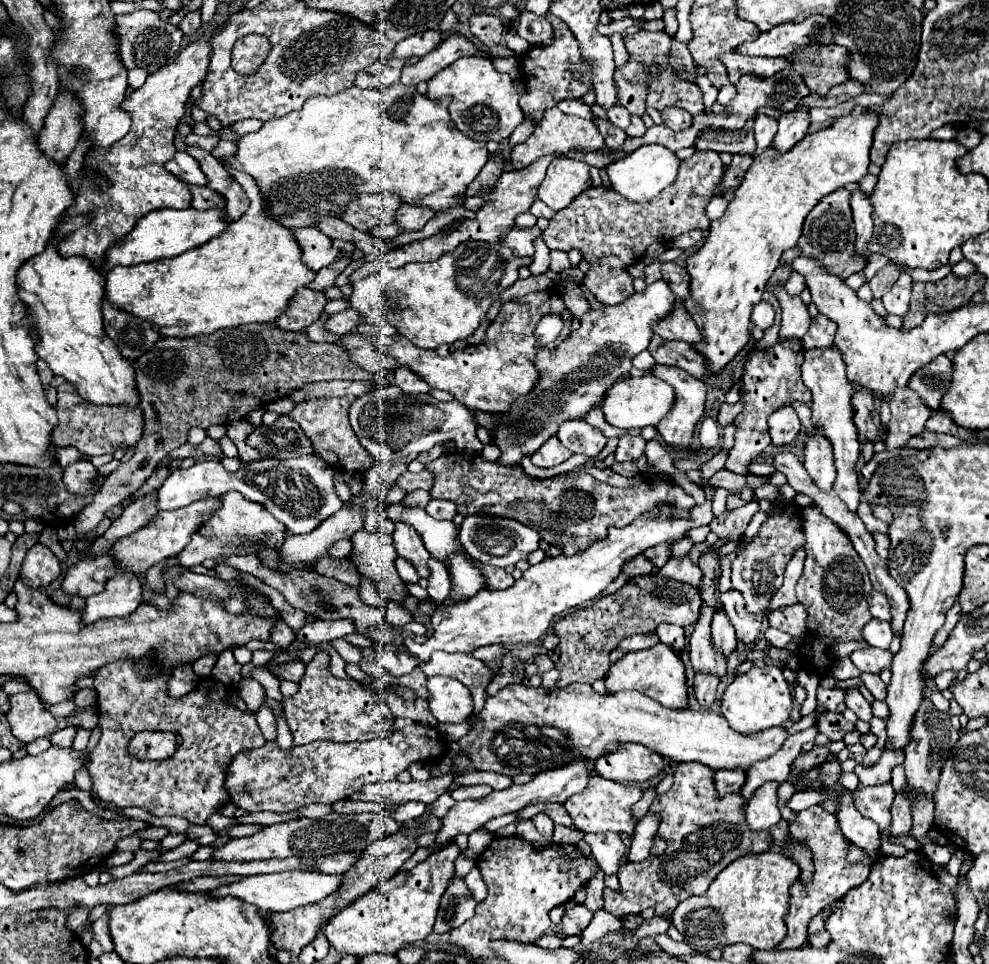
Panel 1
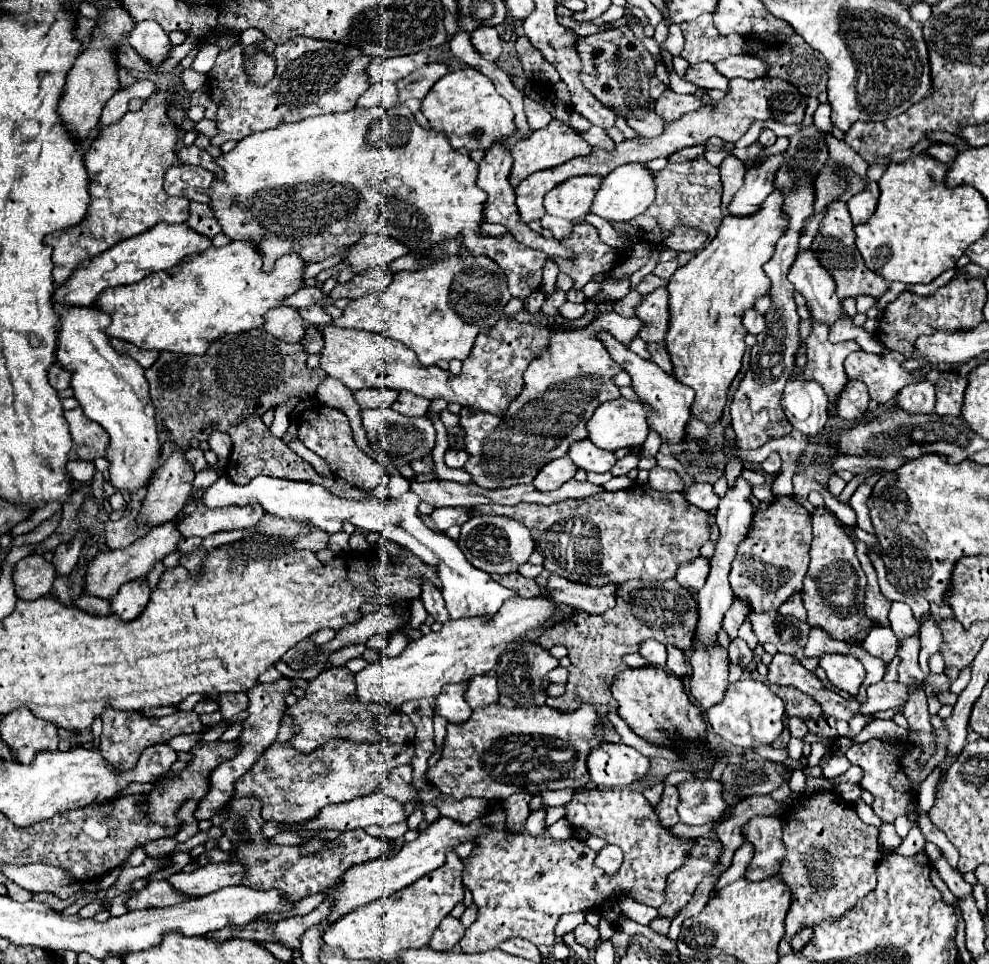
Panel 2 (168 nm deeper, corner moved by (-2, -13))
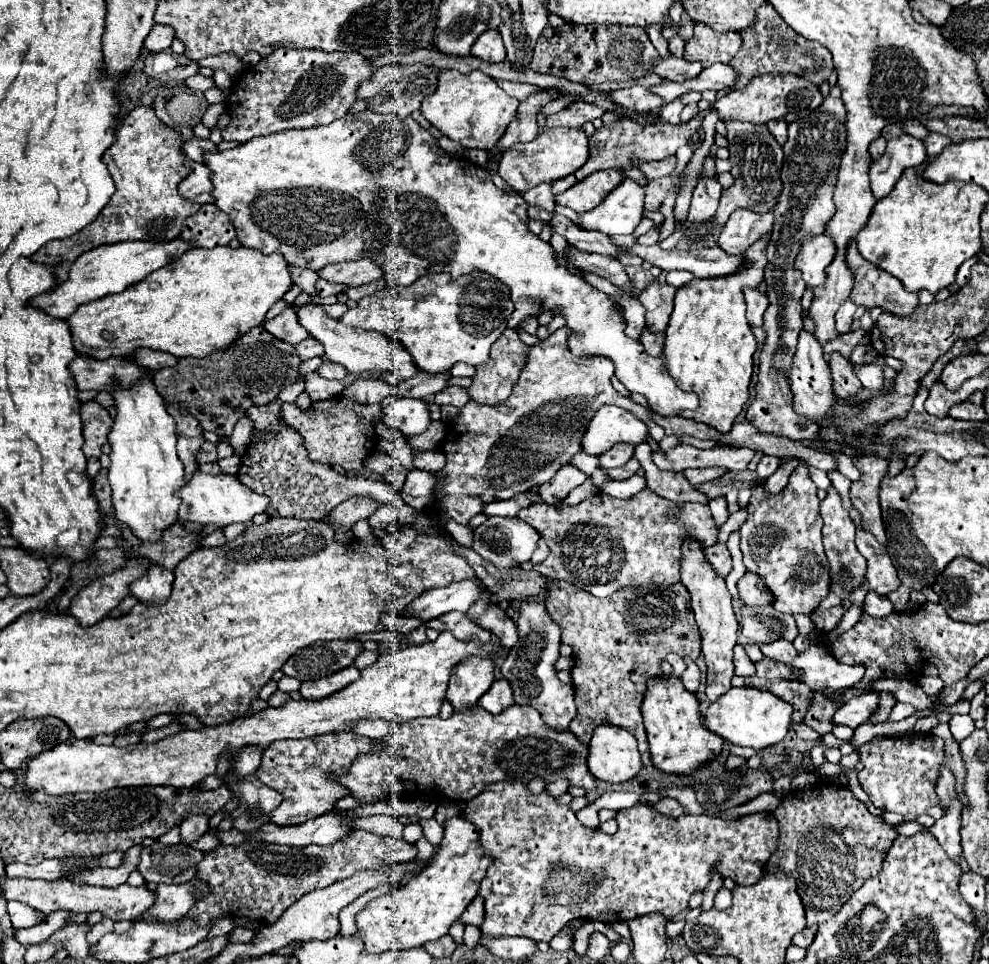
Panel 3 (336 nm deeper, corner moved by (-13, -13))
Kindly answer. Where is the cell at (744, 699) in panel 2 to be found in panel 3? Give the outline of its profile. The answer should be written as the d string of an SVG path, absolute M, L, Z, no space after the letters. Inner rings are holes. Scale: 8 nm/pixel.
M731 687L715 703L709 705L707 713L703 715L703 723L707 725L707 729L721 735L729 743L753 749L765 749L785 739L791 727L791 713L793 707L787 701L773 695L771 691L757 687Z

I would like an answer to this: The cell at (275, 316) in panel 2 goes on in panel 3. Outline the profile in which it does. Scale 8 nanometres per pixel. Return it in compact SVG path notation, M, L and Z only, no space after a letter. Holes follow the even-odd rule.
M287 307L283 313L279 313L277 317L265 321L263 325L271 335L275 335L277 339L281 341L287 341L291 345L297 345L301 343L303 339L309 337L309 331L305 327L301 327L299 323L299 317L297 317L297 311L295 307Z

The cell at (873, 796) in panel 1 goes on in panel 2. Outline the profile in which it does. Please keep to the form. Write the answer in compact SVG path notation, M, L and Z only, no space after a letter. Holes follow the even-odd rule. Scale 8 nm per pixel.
M934 728L934 737L936 737L936 751L934 751L934 757L926 761L926 765L918 765L918 749L914 749L910 741L902 741L902 747L900 747L898 743L884 743L880 739L870 739L862 745L852 745L846 751L846 759L862 767L864 775L858 785L864 791L874 793L872 809L884 823L894 823L896 817L906 815L906 809L912 809L912 803L916 799L912 785L920 785L934 771L934 767L945 759L948 732L944 728Z

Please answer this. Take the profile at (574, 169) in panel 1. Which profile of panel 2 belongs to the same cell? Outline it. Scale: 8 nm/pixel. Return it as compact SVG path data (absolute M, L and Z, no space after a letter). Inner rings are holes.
M580 175L564 181L544 197L546 213L568 221L584 217L590 211L596 191L600 189L600 181L602 179L598 175Z

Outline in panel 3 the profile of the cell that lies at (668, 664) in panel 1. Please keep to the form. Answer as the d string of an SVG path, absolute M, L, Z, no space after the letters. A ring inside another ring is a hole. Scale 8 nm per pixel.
M653 677L647 681L645 699L641 705L647 741L651 759L657 769L667 773L693 773L701 763L719 755L723 741L717 733L711 733L703 725L703 717L699 713L699 701L693 693L689 693L681 679L671 677Z

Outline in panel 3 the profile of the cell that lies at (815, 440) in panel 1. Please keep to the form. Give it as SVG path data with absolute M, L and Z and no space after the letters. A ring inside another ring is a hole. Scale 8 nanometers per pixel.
M807 331L799 333L799 343L797 343L797 351L793 357L793 367L791 367L789 379L791 379L795 413L821 425L829 417L837 399L833 393L833 377L829 373L829 363L825 359L825 353L823 353L819 341L813 337L813 333L807 333Z

